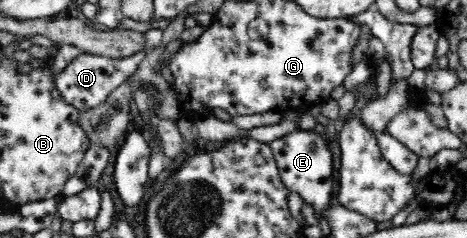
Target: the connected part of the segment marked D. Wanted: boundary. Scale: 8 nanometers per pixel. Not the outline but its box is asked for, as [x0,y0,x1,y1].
[55,28,163,110]

